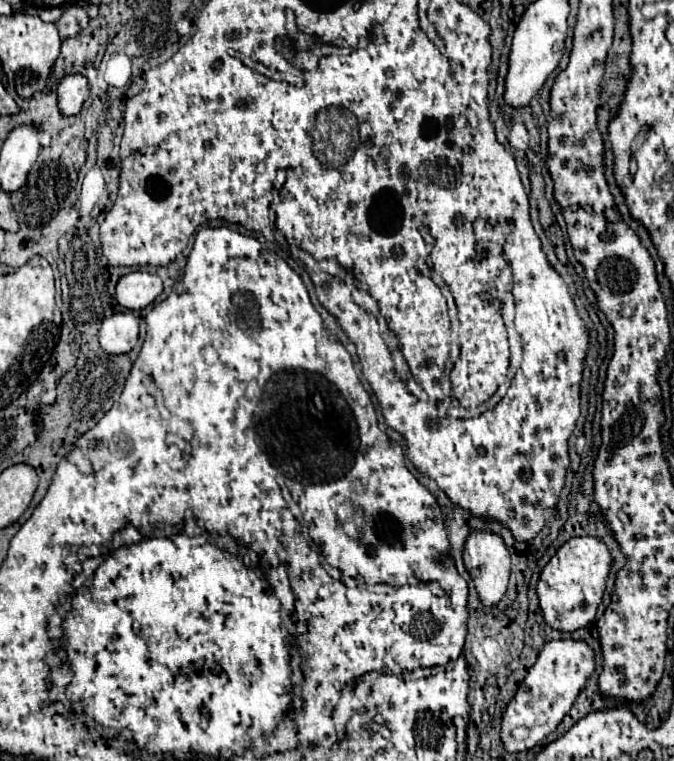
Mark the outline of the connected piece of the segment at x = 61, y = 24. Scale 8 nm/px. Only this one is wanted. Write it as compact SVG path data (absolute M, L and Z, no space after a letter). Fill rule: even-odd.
M79 5L65 9L61 19L57 21L57 29L59 29L61 39L69 39L69 37L79 35L87 25L89 25L87 11L85 11L85 7L79 7Z

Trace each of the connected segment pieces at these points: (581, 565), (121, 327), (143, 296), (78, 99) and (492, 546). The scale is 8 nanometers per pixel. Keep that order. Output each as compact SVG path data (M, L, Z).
M573 537L569 539L545 565L539 577L537 595L543 611L543 619L559 631L573 633L591 621L595 621L597 607L603 601L607 579L611 573L613 557L607 545L597 537Z
M131 311L115 313L99 327L99 343L111 355L129 353L139 341L139 321Z
M135 271L119 279L115 299L121 307L139 311L151 305L161 293L163 293L163 281L159 275Z
M67 75L57 87L57 101L63 115L77 115L89 97L89 85L83 75Z
M471 533L465 543L465 567L475 577L475 589L483 605L497 605L509 583L509 551L495 533Z

